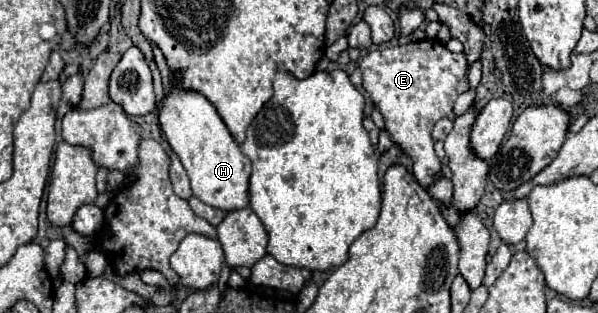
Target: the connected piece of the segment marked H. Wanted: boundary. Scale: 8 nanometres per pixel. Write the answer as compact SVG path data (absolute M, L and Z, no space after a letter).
M173 80L173 92L169 96L163 98L163 106L161 106L161 114L159 114L159 122L163 128L163 134L167 136L169 146L173 148L173 152L179 156L189 180L191 180L191 188L193 188L193 196L197 196L201 202L225 210L225 212L233 212L233 210L241 210L249 206L249 176L251 176L251 162L247 156L241 154L239 144L233 140L233 136L229 134L225 122L221 120L221 116L217 114L217 110L213 108L213 104L191 90L185 90L181 86L175 84Z

